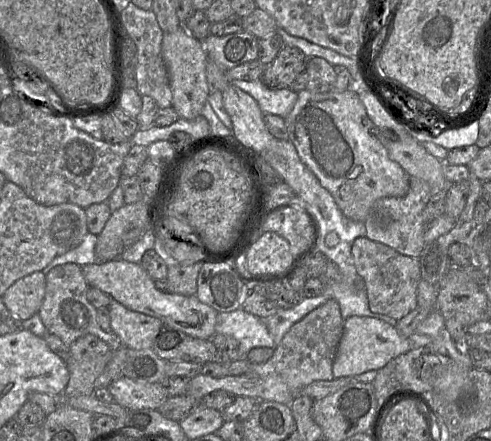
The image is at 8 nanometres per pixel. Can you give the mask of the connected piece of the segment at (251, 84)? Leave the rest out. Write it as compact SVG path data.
M236 80L231 81L231 83L252 96L264 114L273 114L285 118L298 99L298 92L291 88L270 89L261 80Z

